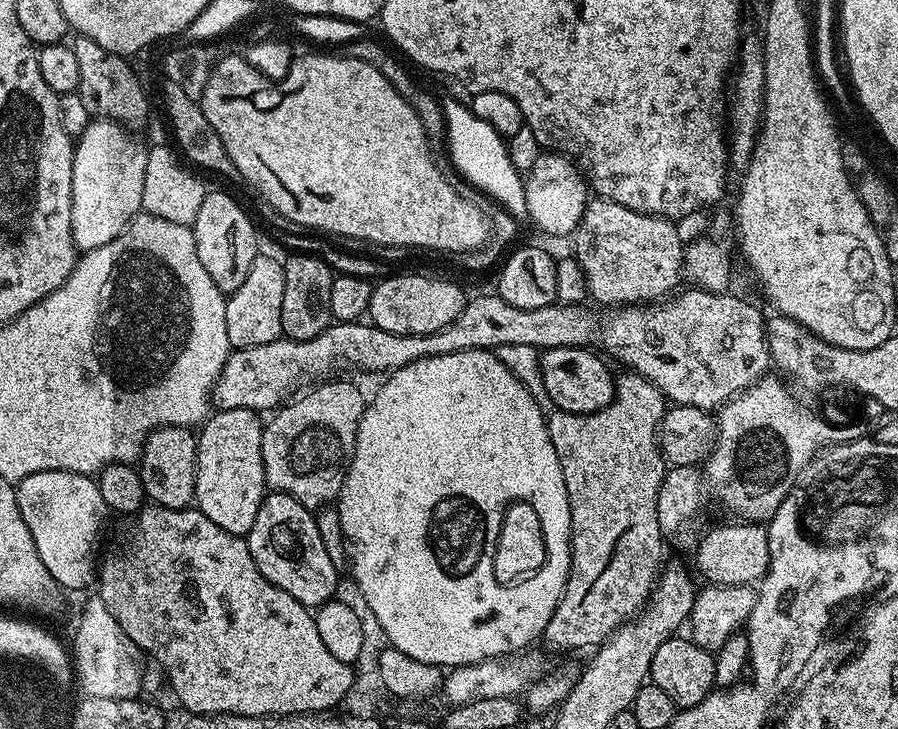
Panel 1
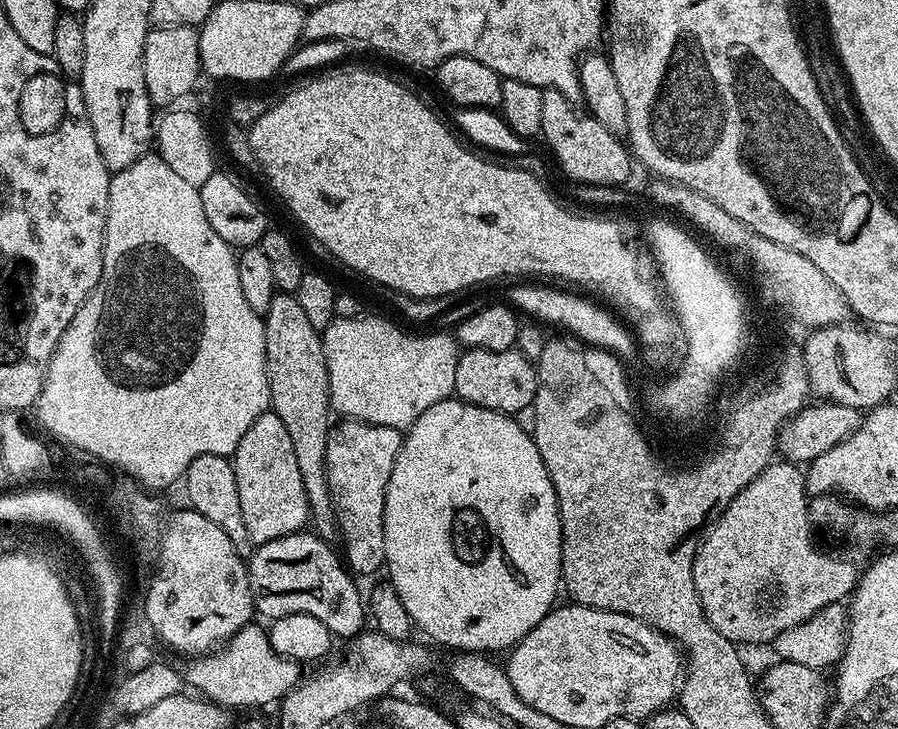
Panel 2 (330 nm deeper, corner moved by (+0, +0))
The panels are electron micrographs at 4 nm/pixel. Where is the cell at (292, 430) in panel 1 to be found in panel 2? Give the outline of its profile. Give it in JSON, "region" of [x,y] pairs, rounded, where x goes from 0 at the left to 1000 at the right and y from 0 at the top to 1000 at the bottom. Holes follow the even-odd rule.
{"region":[[[402,576],[378,578],[380,582],[365,594],[363,612],[363,656],[367,667],[370,687],[374,695],[374,715],[379,717],[379,741],[383,746],[381,763],[386,778],[398,791],[414,790],[429,778],[430,738],[428,737],[428,695],[430,694],[430,667],[434,656],[434,645],[439,645],[439,634],[445,621],[448,602],[447,588],[435,587],[429,582],[409,582]]]}

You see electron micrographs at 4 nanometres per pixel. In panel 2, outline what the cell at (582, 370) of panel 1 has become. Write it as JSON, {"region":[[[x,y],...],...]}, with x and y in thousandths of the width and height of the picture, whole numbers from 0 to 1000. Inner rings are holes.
{"region":[[[517,477],[508,491],[507,542],[520,554],[551,565],[578,568],[597,547],[597,501],[577,480],[551,483],[536,477]]]}

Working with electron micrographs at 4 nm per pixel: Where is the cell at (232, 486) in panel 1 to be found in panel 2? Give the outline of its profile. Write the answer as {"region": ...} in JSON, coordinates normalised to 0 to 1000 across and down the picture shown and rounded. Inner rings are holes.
{"region":[[[300,562],[286,573],[283,584],[278,584],[274,595],[269,595],[269,606],[265,606],[256,630],[261,656],[265,656],[265,689],[269,694],[269,716],[274,722],[274,733],[278,733],[282,748],[288,749],[305,738],[335,728],[344,717],[343,684],[341,667],[336,667],[336,645],[332,645],[332,628],[327,628],[323,595],[307,565]]]}

